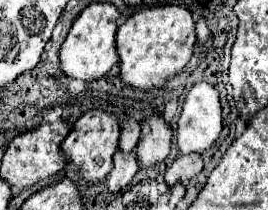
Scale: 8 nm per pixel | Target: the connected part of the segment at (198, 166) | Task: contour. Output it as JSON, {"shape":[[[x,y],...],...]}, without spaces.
{"shape":[[[191,153],[191,155],[181,155],[177,157],[171,167],[165,173],[165,183],[167,185],[175,185],[175,183],[185,183],[197,175],[203,169],[203,159],[199,153]]]}

